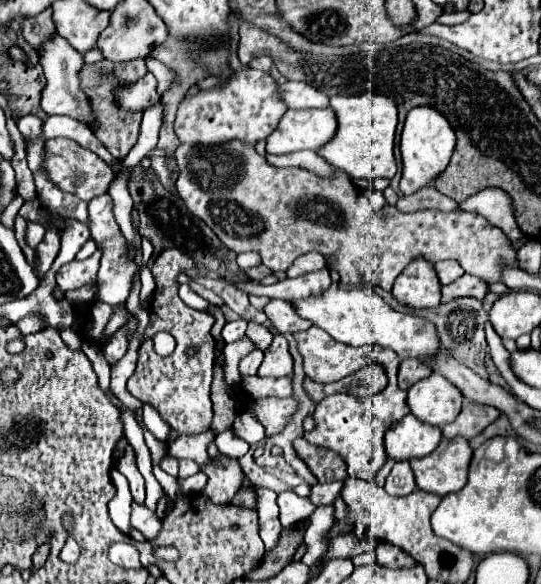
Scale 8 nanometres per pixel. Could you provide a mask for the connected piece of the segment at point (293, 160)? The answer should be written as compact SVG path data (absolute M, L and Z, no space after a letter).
M297 152L297 154L287 154L287 156L267 156L267 162L273 166L297 166L305 170L313 170L317 176L331 178L333 176L333 166L327 164L317 152Z

